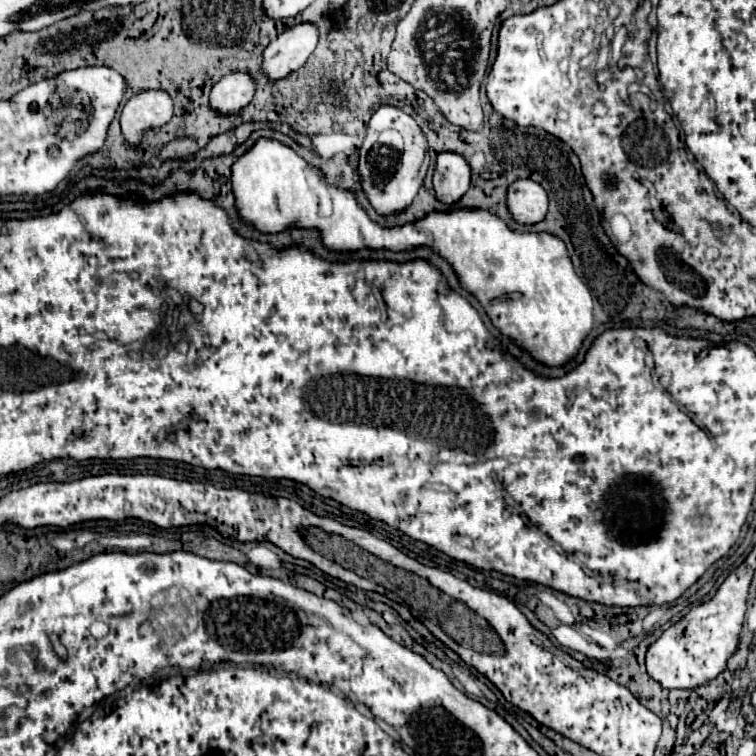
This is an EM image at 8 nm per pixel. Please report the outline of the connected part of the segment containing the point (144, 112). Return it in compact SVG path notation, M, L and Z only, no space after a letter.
M147 89L123 105L121 113L121 129L125 135L125 141L129 145L137 145L141 139L141 131L145 129L157 129L169 123L173 117L173 99L163 89Z

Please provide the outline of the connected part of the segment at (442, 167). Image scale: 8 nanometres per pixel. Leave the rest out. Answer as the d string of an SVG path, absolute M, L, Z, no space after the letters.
M441 151L437 155L435 175L433 175L433 189L435 197L447 205L459 201L463 193L469 189L471 169L463 155L455 151Z

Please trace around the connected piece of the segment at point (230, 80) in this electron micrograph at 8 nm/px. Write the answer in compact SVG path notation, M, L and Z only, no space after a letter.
M233 71L221 77L211 89L211 105L219 113L237 113L255 95L255 79L247 71Z

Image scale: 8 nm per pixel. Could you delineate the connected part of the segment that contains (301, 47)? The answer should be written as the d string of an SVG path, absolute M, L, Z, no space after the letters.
M297 23L287 27L269 47L263 51L263 71L269 81L287 77L291 71L297 71L319 43L319 31L315 23Z

